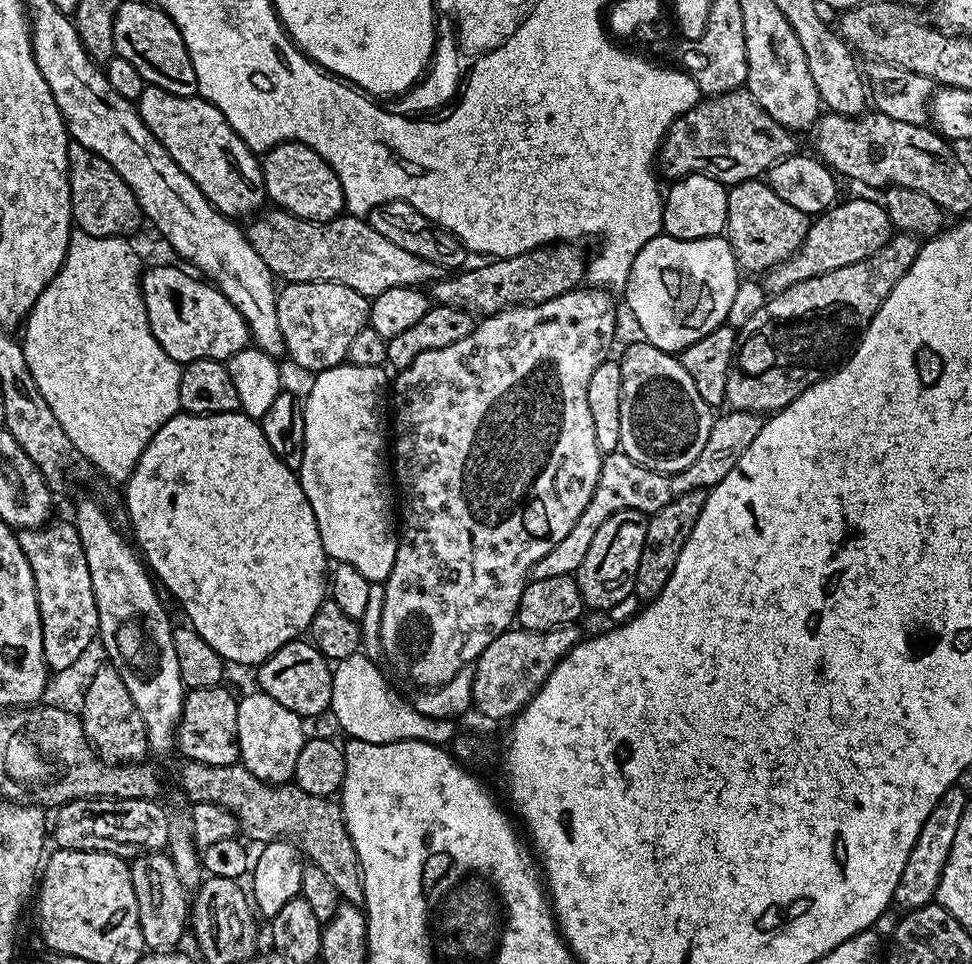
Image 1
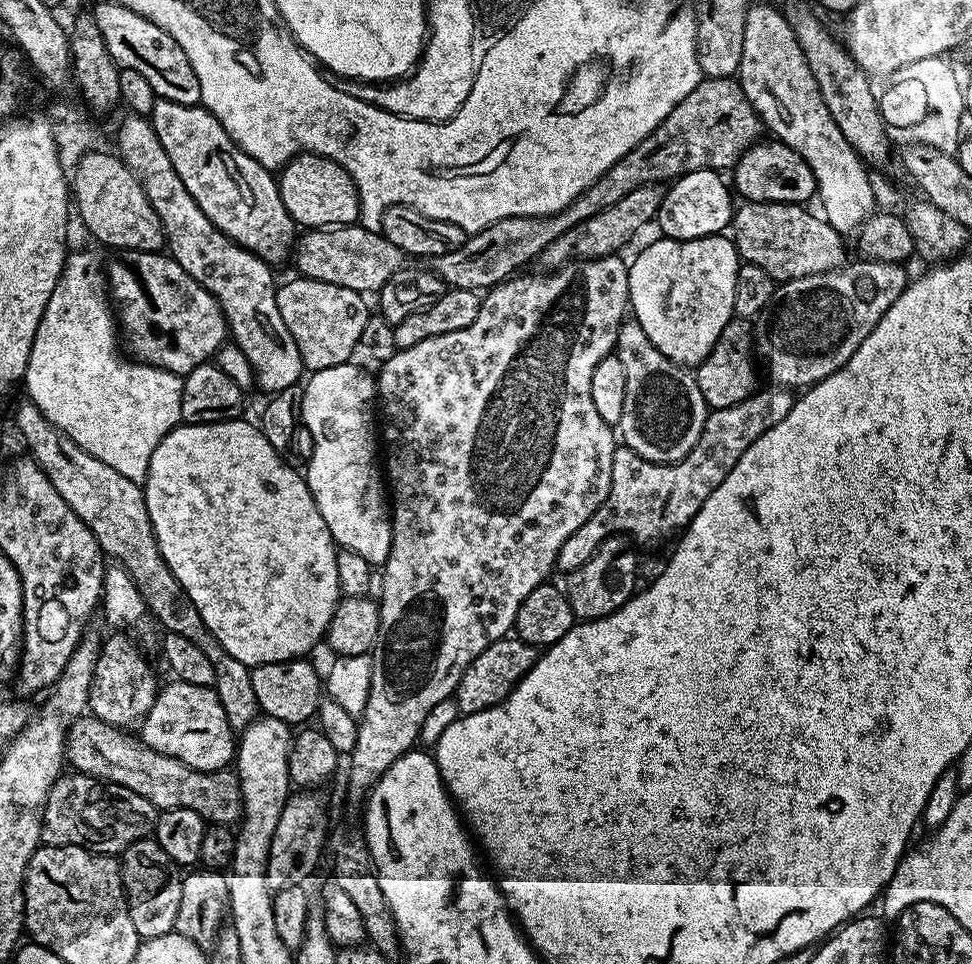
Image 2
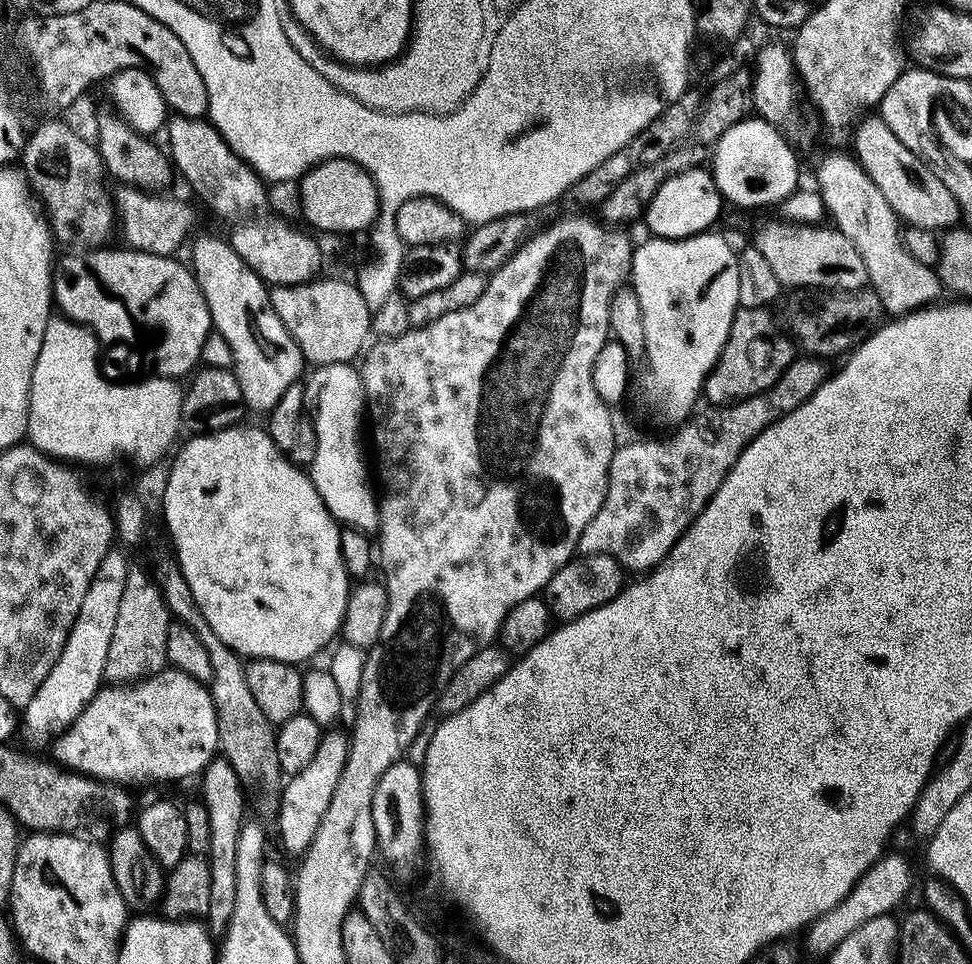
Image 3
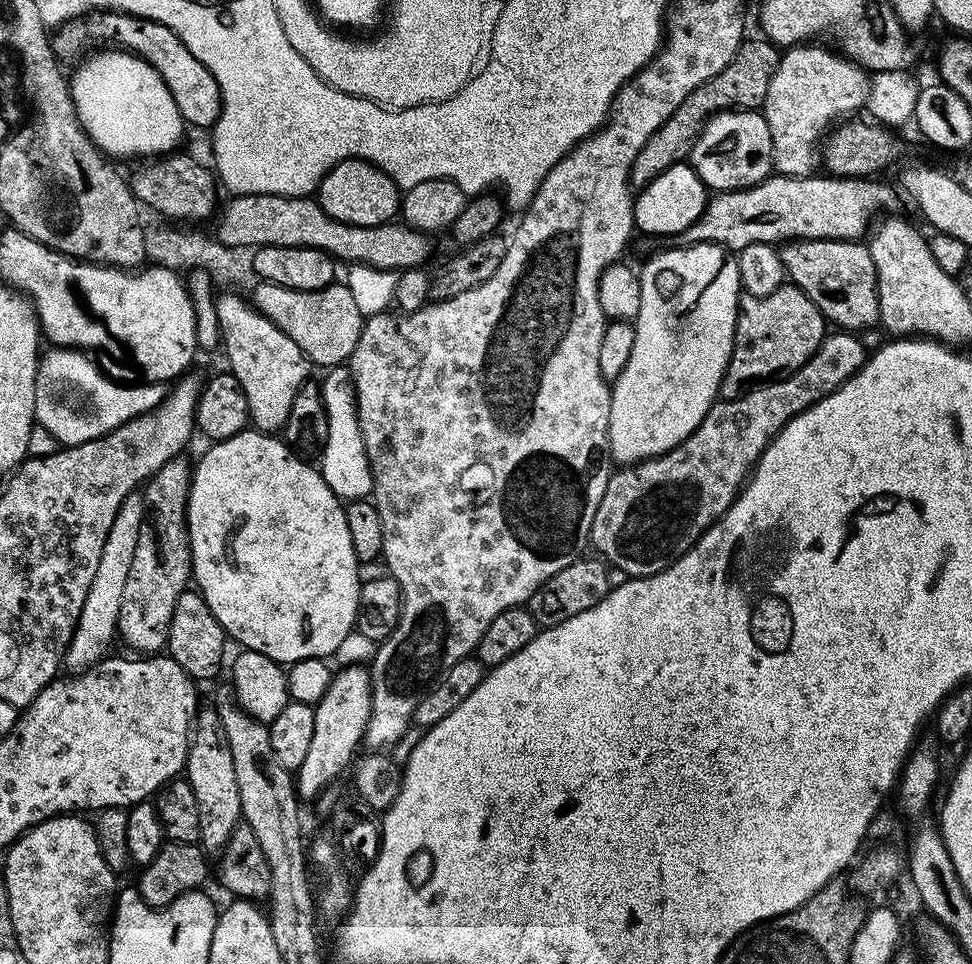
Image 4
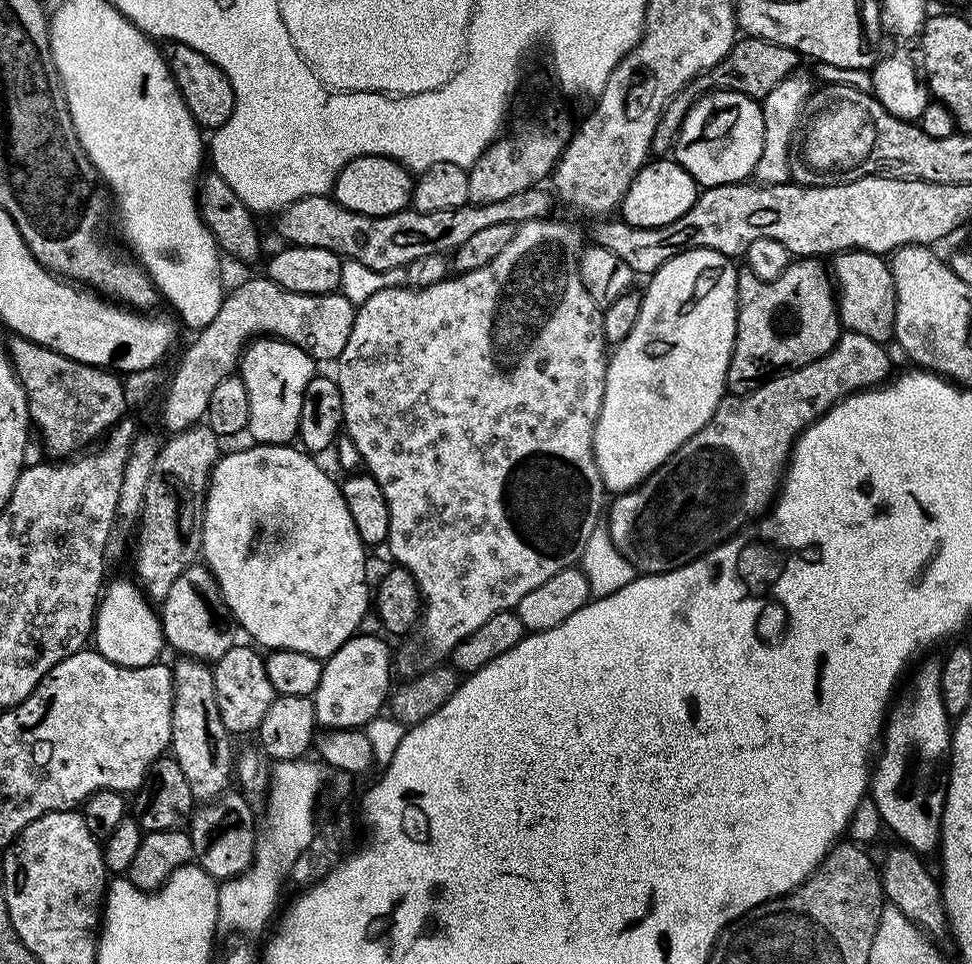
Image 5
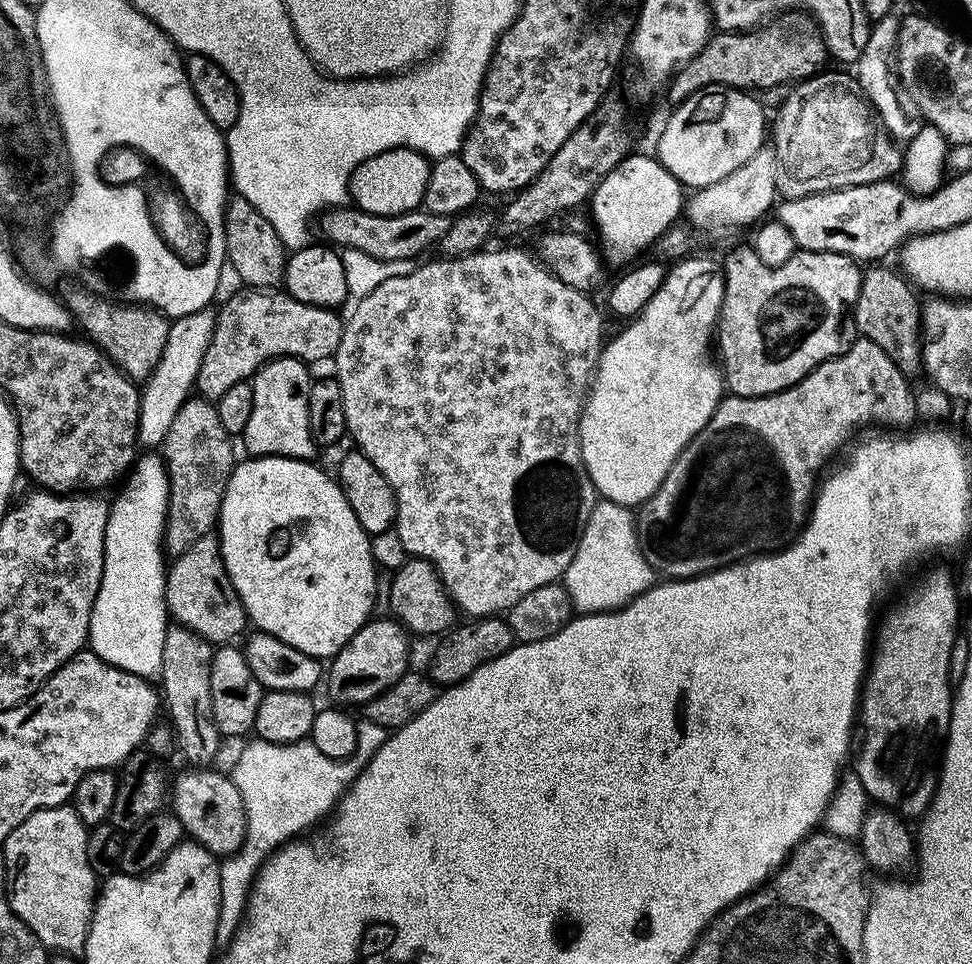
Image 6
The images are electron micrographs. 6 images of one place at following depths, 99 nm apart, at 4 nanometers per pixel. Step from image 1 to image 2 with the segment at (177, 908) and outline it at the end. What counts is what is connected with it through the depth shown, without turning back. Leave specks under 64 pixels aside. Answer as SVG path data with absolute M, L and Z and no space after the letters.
M146 834L122 842L122 846L115 850L114 859L122 902L126 906L126 914L130 914L130 922L140 931L141 941L162 938L175 906L177 873Z

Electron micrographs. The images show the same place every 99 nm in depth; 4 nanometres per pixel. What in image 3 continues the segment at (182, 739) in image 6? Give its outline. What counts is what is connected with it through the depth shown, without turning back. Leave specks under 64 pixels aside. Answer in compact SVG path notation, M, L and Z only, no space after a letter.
M217 758L209 762L198 777L199 799L206 806L206 818L210 826L210 846L206 859L210 866L210 910L206 917L206 927L213 937L223 937L228 929L230 914L234 912L234 897L240 885L240 855L238 854L238 834L246 822L244 816L245 785L228 760Z

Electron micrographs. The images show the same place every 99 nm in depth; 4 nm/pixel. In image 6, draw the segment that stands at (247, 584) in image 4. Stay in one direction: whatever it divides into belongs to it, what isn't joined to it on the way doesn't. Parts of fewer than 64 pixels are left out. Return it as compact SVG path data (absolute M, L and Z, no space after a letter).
M285 456L241 459L228 479L218 521L220 553L249 621L259 631L317 658L337 656L357 630L368 623L378 577L368 532L354 518L339 483L328 476L312 460Z

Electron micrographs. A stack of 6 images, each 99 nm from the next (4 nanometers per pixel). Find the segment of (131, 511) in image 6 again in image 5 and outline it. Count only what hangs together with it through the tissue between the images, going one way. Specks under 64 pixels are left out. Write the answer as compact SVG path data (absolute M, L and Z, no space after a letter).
M135 579L116 580L103 589L100 603L96 610L94 621L94 648L110 662L127 668L150 666L161 659L160 651L165 651L164 631L160 628L160 618L157 609L153 607L147 596L144 595L139 583Z

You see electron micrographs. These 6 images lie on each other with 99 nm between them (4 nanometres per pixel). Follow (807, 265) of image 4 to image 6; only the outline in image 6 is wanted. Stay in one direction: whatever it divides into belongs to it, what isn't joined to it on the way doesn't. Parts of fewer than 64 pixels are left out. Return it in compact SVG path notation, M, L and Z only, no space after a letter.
M872 266L860 277L860 293L852 308L852 320L863 339L874 342L890 354L890 358L906 374L920 372L920 309L913 285L899 271L891 272L884 266Z

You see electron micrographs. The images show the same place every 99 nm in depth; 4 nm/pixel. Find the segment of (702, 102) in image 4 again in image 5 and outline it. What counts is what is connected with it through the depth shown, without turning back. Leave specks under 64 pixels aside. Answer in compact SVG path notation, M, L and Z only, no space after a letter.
M737 39L730 54L726 54L726 58L722 58L722 62L718 62L718 66L714 66L703 76L696 77L685 88L678 90L678 94L674 94L674 98L670 98L670 102L662 110L662 118L654 130L652 152L668 154L673 151L676 135L682 130L682 122L686 118L686 114L704 93L711 92L713 89L728 88L732 92L741 92L753 98L763 98L766 94L770 94L770 90L774 90L774 86L778 86L785 78L797 71L796 60L798 61L798 53L781 44L775 44L769 40Z

